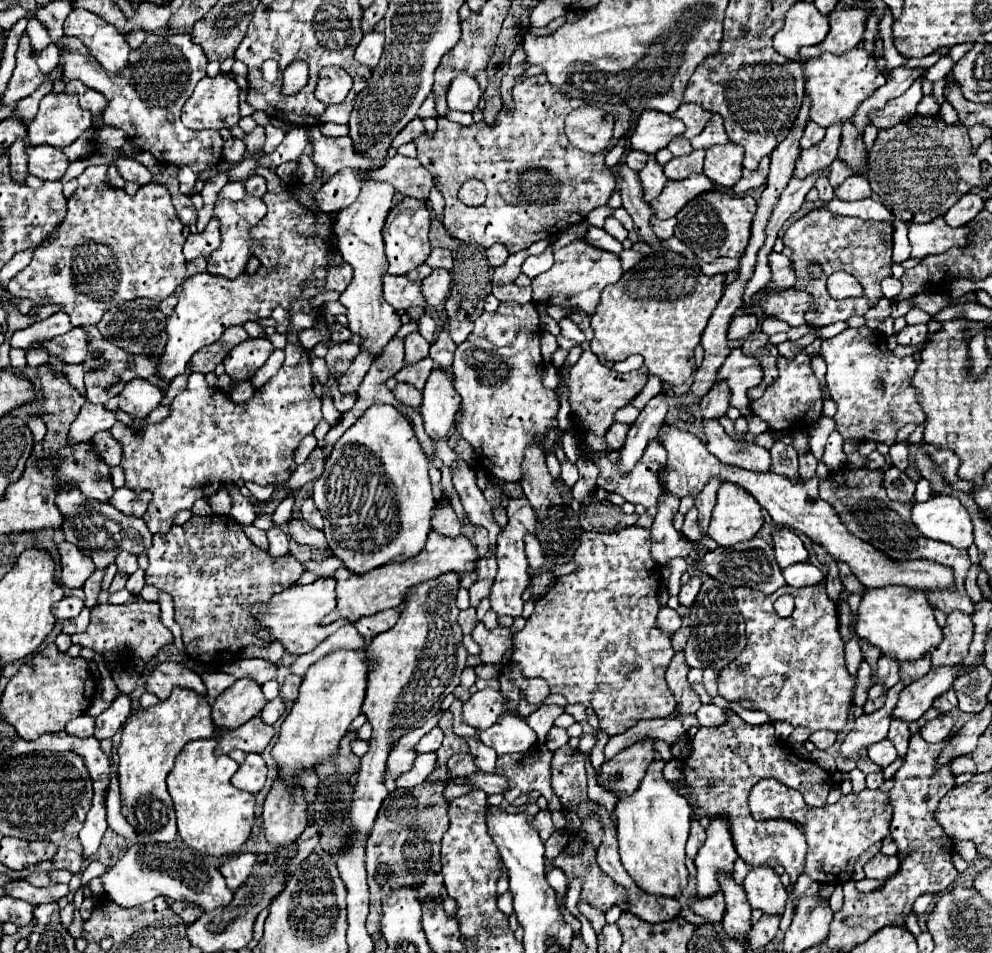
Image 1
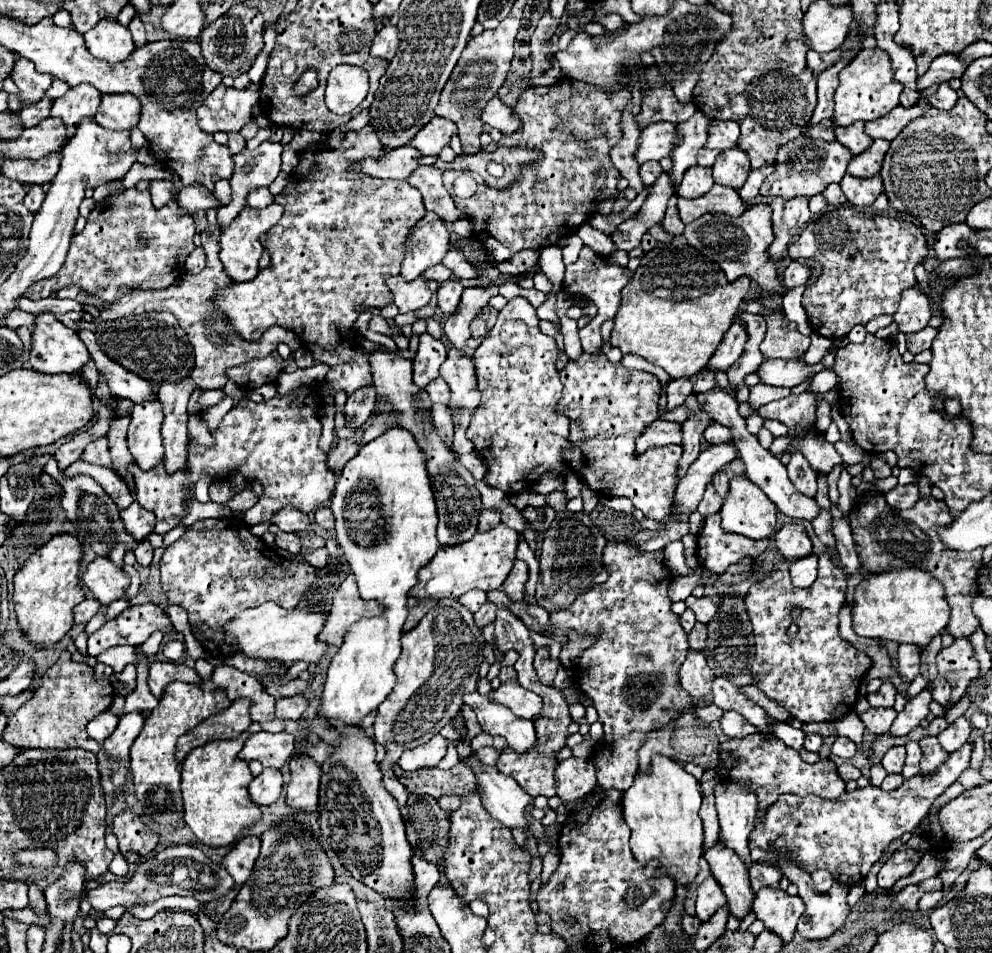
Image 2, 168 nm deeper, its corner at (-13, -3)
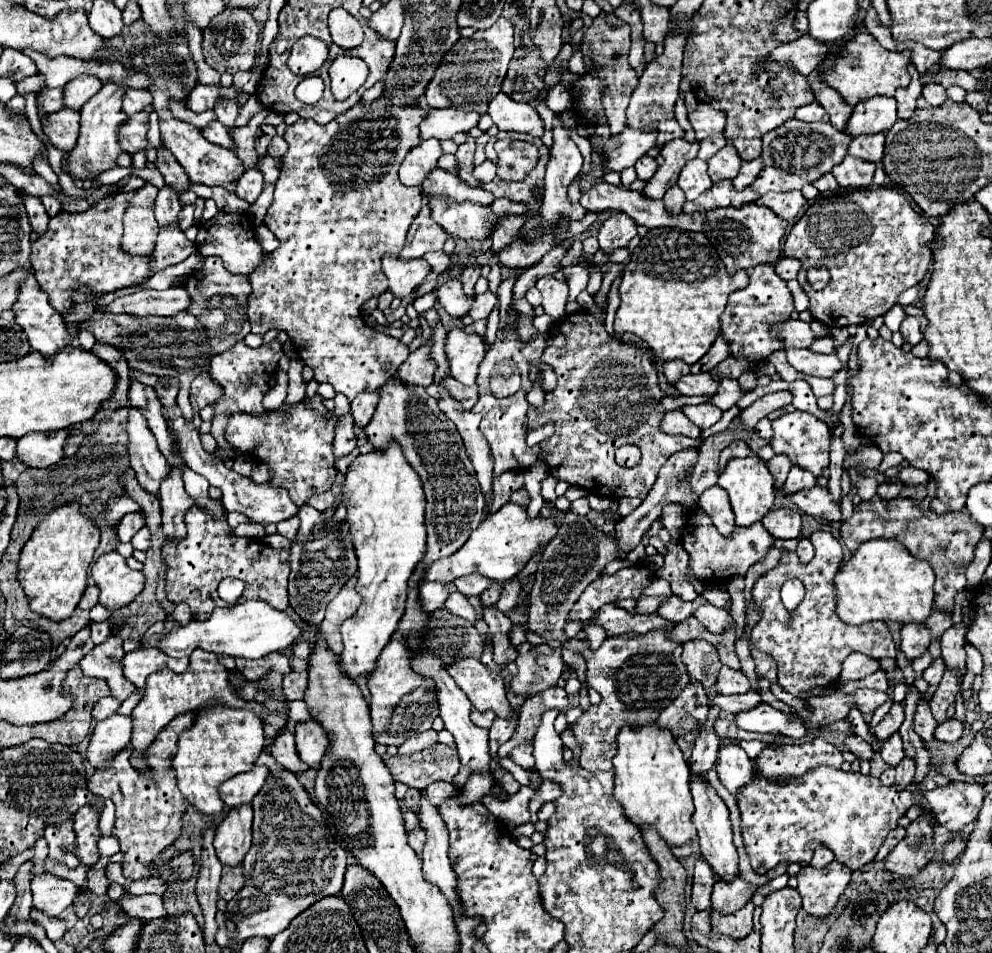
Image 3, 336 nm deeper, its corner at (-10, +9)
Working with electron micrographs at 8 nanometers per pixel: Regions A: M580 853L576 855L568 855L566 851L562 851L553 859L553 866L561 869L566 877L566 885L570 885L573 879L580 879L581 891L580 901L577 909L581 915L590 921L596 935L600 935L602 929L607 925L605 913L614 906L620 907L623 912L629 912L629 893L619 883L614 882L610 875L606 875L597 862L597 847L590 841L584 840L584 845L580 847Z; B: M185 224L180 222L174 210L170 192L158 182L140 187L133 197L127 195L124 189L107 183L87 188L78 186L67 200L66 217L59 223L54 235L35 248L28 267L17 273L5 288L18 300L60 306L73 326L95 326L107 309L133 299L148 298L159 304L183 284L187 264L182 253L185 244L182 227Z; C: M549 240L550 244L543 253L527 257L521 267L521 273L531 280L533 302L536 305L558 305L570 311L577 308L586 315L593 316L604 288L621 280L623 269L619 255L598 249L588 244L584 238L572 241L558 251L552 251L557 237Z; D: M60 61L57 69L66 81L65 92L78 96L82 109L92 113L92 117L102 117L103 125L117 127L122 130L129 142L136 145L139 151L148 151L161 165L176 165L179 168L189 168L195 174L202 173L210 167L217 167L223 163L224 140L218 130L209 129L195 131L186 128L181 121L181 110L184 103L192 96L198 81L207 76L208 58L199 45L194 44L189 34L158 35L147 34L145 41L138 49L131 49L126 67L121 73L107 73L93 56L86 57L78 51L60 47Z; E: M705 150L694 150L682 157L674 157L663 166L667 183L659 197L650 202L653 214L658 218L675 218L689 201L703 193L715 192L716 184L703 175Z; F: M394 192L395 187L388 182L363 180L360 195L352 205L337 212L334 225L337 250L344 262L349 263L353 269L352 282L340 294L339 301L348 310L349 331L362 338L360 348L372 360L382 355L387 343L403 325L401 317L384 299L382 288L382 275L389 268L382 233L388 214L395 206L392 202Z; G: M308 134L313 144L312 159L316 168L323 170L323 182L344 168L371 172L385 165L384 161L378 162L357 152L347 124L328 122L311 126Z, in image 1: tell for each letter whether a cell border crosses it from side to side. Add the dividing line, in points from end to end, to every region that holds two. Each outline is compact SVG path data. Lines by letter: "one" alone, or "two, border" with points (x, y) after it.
A: two, border (579, 902), (582, 901), (590, 904), (604, 913)
B: one
C: two, border (553, 251), (552, 264), (530, 279)
D: two, border (66, 81), (77, 79), (97, 90), (105, 98), (107, 104), (102, 118)
E: two, border (702, 174), (694, 172), (682, 180), (667, 180)
F: one
G: two, border (319, 126), (318, 129), (324, 136), (348, 136)

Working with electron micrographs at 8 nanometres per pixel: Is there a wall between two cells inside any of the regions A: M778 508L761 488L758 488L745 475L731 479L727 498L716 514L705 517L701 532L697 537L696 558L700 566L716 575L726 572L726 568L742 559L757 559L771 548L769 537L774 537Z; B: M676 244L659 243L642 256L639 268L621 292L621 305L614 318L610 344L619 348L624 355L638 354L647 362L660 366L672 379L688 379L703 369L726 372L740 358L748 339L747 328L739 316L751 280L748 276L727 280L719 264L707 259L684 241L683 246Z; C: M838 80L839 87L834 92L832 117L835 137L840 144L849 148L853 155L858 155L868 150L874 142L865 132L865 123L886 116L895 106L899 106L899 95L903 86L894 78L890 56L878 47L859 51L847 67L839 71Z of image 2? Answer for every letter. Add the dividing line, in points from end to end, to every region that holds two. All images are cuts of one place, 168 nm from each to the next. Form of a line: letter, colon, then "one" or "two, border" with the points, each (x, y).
A: two, border (719, 513), (720, 526), (726, 532), (744, 535), (751, 539), (768, 539)
B: two, border (738, 318), (730, 324), (723, 334), (721, 341), (706, 363), (706, 368)
C: two, border (864, 123), (858, 119), (848, 125), (837, 125), (835, 127)

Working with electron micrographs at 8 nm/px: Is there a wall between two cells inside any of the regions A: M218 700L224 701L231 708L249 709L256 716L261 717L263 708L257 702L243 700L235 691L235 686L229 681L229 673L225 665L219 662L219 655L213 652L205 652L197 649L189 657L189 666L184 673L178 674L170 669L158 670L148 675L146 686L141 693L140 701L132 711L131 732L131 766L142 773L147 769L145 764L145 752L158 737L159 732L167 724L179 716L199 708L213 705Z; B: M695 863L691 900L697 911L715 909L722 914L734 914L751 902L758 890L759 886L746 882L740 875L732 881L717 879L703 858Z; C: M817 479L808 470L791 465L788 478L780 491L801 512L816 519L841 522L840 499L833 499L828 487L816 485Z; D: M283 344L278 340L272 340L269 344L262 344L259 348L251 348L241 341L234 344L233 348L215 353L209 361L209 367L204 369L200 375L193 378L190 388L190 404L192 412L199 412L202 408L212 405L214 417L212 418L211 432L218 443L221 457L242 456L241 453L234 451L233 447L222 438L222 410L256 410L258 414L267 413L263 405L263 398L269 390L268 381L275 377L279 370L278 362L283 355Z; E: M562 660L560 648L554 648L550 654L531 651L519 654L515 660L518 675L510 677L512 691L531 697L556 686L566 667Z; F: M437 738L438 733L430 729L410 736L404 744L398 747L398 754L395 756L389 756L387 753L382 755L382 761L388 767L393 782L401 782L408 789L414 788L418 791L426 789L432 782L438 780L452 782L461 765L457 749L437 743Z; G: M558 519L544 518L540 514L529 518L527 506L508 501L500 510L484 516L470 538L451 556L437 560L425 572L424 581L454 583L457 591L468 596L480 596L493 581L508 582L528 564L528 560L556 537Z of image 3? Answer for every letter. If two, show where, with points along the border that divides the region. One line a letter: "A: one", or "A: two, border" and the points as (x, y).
A: one
B: two, border (717, 879), (713, 883), (710, 896), (711, 908)
C: two, border (815, 485), (800, 489), (785, 495)
D: two, border (208, 368), (207, 374), (221, 388), (221, 394), (213, 405)
E: one
F: two, border (436, 743), (409, 754), (398, 754)
G: two, border (492, 581), (488, 577), (479, 574), (468, 574), (452, 582)

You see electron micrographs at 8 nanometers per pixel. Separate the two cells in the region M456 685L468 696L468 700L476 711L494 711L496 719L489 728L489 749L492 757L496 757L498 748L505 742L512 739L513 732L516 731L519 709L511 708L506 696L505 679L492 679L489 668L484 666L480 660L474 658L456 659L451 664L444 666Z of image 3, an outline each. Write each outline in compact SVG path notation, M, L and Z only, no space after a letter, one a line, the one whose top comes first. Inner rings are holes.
M474 658L456 659L444 666L476 711L494 711L496 717L514 715L506 696L505 679L492 679L489 668Z
M513 709L513 713L511 719L496 717L489 728L489 749L492 757L496 757L498 748L512 739L513 732L516 731L519 709Z

